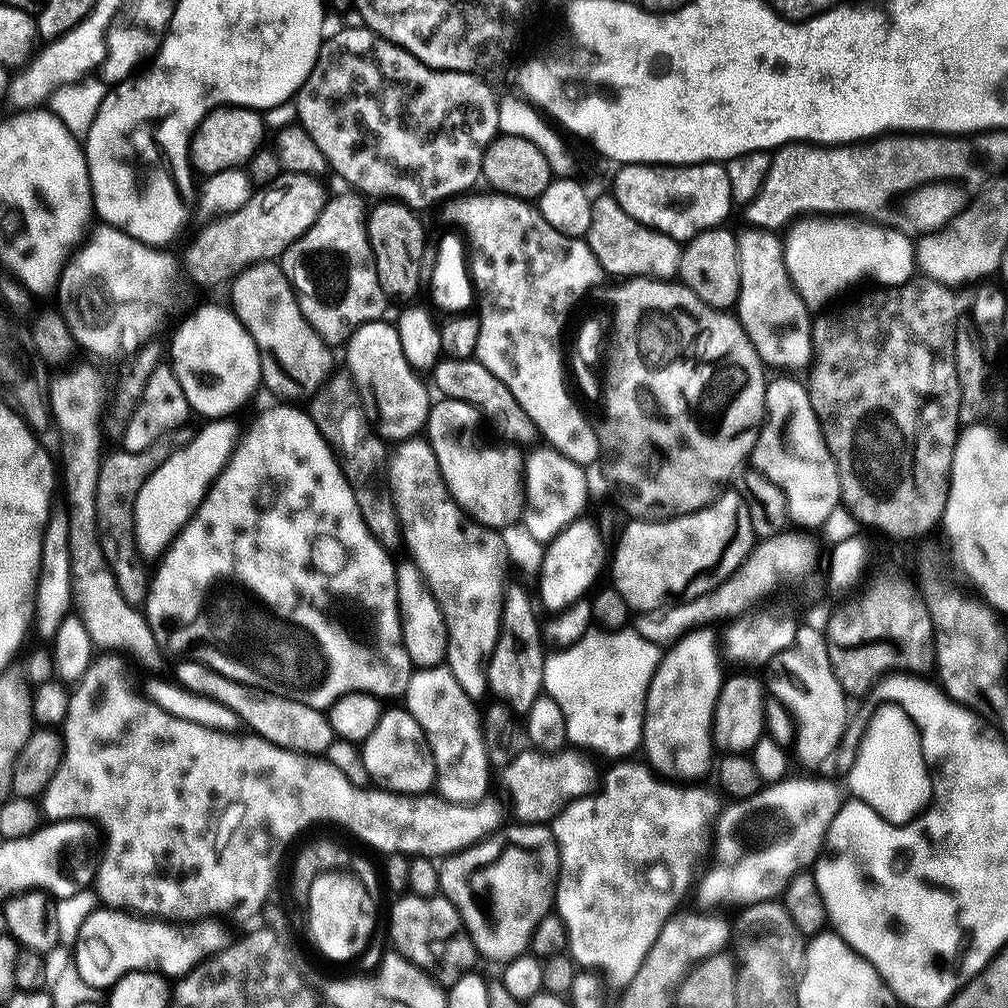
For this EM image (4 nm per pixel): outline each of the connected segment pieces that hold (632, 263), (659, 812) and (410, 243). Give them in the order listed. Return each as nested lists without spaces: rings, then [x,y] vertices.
[[[611,194],[596,196],[592,201],[590,230],[586,237],[594,258],[598,258],[601,269],[612,278],[631,278],[652,275],[657,278],[672,278],[680,271],[681,241],[670,238],[658,230],[648,228],[642,222],[630,218],[626,210]]]
[[[616,762],[608,773],[603,773],[598,787],[589,792],[587,796],[578,798],[565,806],[560,815],[551,821],[550,827],[556,844],[560,848],[560,877],[556,879],[556,902],[554,905],[555,915],[562,918],[568,935],[569,956],[576,961],[581,969],[591,970],[593,973],[605,976],[612,984],[627,986],[642,966],[644,959],[650,954],[650,948],[654,946],[654,940],[666,926],[673,912],[681,907],[680,899],[688,892],[688,887],[697,879],[696,867],[704,860],[704,855],[709,855],[714,844],[714,825],[722,811],[721,797],[715,791],[708,788],[696,788],[700,786],[685,786],[680,782],[673,782],[668,778],[661,778],[647,763],[628,764],[632,762]]]
[[[381,199],[373,203],[366,216],[368,226],[368,241],[370,250],[374,258],[374,266],[378,274],[378,282],[382,290],[390,298],[396,296],[412,296],[420,288],[420,275],[425,275],[426,262],[424,266],[424,224],[419,220],[417,209],[410,208],[406,204],[401,204],[399,200]]]

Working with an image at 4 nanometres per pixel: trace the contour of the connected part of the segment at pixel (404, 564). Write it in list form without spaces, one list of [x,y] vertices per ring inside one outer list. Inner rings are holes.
[[[411,558],[403,559],[395,561],[396,601],[400,607],[400,629],[406,654],[416,668],[441,667],[448,658],[448,631],[444,615],[416,563]]]

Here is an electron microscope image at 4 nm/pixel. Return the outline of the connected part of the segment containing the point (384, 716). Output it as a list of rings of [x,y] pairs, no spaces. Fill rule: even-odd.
[[[407,707],[381,711],[378,726],[370,738],[362,742],[362,751],[369,777],[379,787],[389,792],[405,794],[428,794],[433,791],[436,782],[436,767],[432,751],[428,745],[422,726],[408,713]]]

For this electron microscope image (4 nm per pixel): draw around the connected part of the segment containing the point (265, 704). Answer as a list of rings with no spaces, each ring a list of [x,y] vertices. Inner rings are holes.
[[[181,659],[177,664],[180,665],[176,668],[176,676],[174,675],[175,683],[194,694],[213,699],[214,702],[222,702],[222,706],[230,706],[230,710],[238,714],[241,725],[249,733],[261,736],[263,740],[269,740],[279,748],[305,752],[307,756],[327,753],[328,747],[332,745],[332,727],[321,709],[306,706],[289,696],[279,696],[267,690],[254,688],[250,684],[234,682],[218,674],[218,670],[197,660]]]

